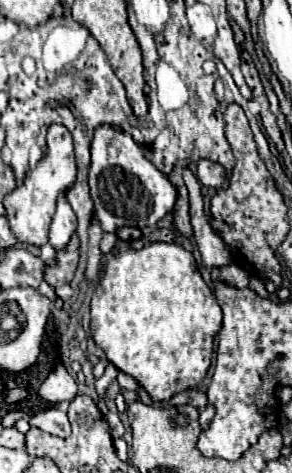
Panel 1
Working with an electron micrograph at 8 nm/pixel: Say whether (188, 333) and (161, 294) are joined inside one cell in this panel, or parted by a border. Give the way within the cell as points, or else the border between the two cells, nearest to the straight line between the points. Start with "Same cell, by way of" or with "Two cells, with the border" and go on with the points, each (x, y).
Same cell, by way of (172, 319)

